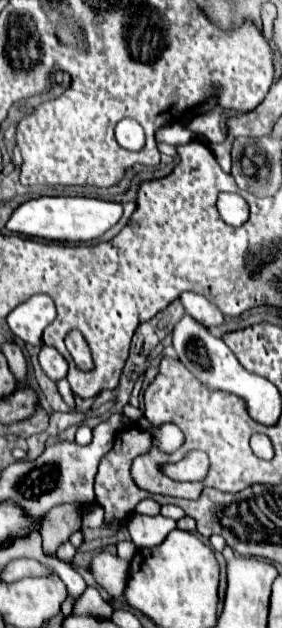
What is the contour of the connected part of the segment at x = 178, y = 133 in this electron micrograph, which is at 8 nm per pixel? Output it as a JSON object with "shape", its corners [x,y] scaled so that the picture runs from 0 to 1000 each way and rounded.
{"shape":[[[631,194],[624,197],[596,197],[574,201],[560,210],[550,212],[553,226],[589,226],[589,229],[667,229],[674,223],[688,223],[688,213],[667,204],[645,204]]]}

